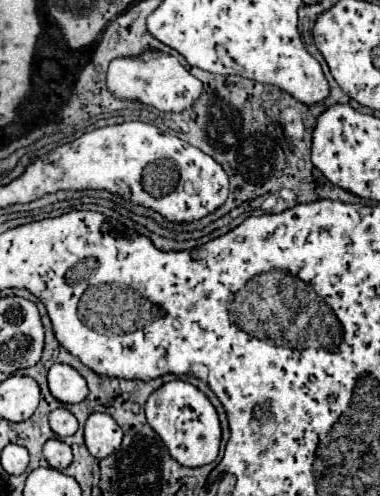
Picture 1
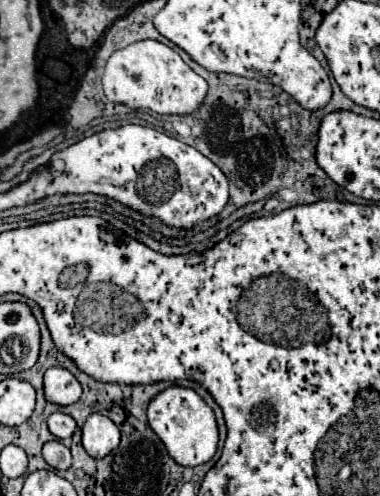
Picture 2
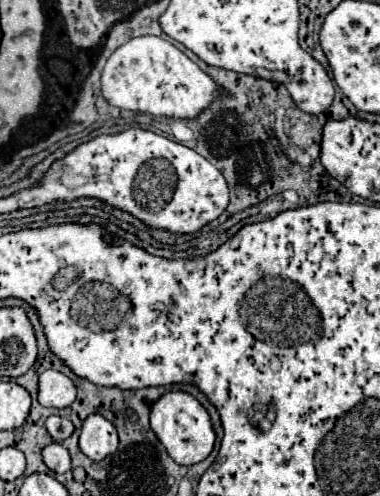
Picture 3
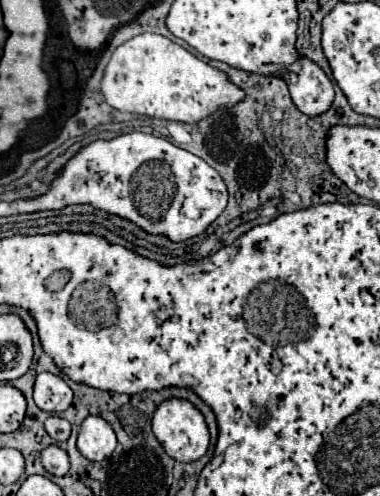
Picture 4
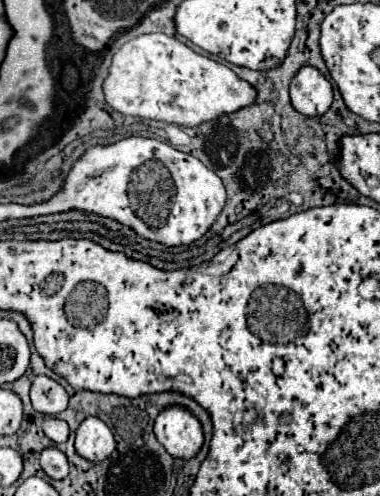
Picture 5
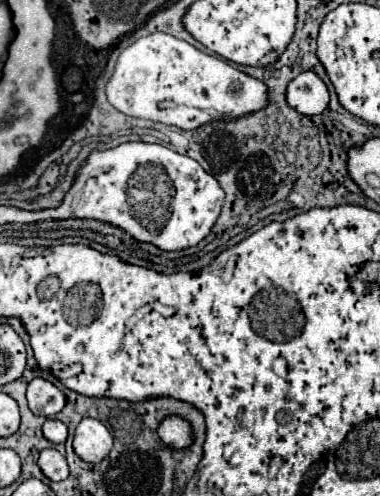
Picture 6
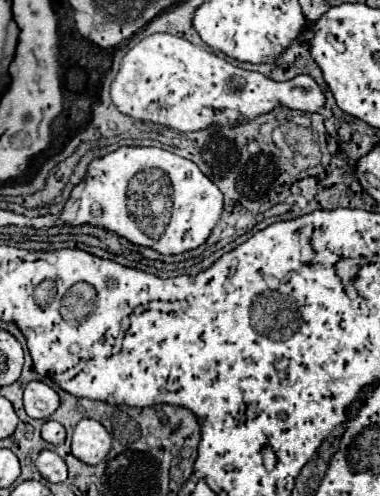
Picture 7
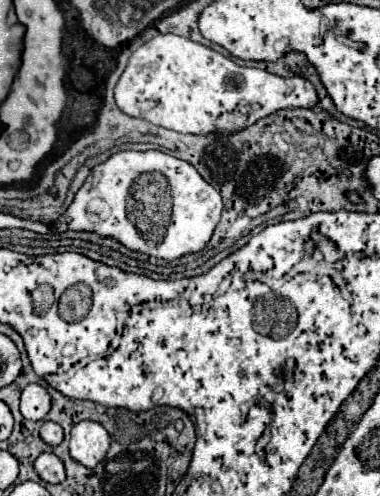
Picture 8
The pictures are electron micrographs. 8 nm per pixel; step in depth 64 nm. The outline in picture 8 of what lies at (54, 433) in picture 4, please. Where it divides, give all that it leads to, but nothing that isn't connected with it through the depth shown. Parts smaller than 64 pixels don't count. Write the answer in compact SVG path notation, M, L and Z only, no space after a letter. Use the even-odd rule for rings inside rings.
M44 422L40 428L40 438L50 446L58 446L64 440L64 430L56 422Z

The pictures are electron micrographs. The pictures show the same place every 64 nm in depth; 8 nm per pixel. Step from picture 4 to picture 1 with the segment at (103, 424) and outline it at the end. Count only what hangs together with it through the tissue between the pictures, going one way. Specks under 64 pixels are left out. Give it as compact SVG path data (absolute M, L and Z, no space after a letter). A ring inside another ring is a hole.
M90 414L84 426L84 440L92 456L106 458L122 444L122 428L108 414Z

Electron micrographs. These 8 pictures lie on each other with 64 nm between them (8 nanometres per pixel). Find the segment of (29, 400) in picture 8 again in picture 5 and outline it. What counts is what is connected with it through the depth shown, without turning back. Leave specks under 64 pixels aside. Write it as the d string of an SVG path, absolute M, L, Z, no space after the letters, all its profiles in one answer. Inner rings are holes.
M36 376L32 382L32 388L30 388L30 400L38 412L56 416L68 408L70 396L60 386L60 382L56 382L48 376Z

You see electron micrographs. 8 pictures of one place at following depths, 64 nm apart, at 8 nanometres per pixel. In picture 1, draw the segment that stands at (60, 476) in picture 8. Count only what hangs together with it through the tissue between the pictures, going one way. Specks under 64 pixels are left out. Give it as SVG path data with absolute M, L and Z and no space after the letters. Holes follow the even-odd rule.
M52 438L44 444L44 458L52 468L64 470L72 462L72 448L64 440Z

